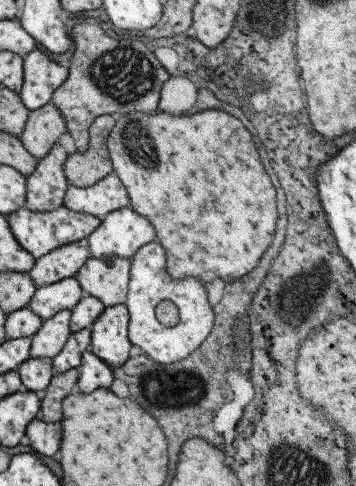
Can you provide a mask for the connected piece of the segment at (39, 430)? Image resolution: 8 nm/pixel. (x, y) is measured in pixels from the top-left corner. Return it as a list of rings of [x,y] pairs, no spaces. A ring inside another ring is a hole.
[[[39,417],[28,425],[25,435],[28,436],[30,446],[36,453],[50,457],[56,455],[60,449],[62,425],[60,422],[46,423]]]

